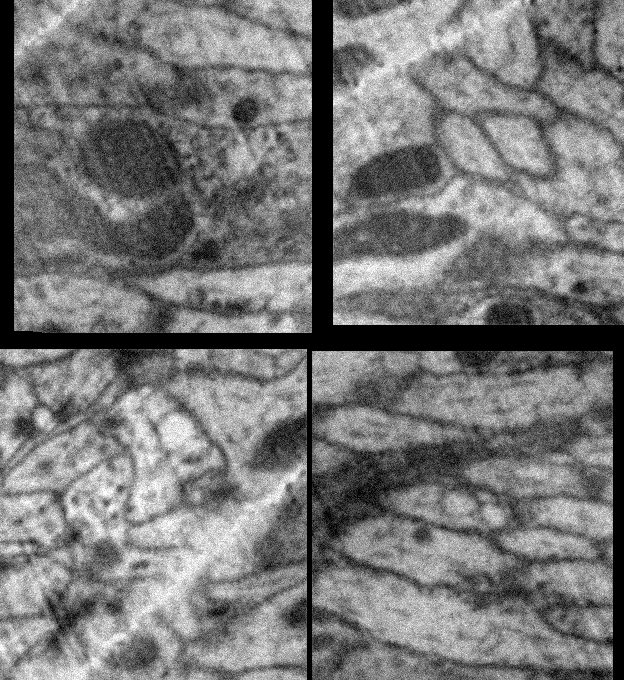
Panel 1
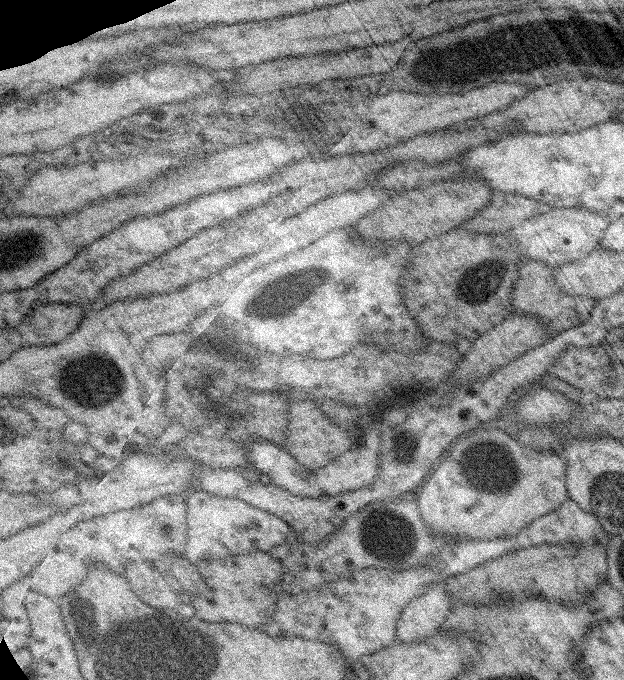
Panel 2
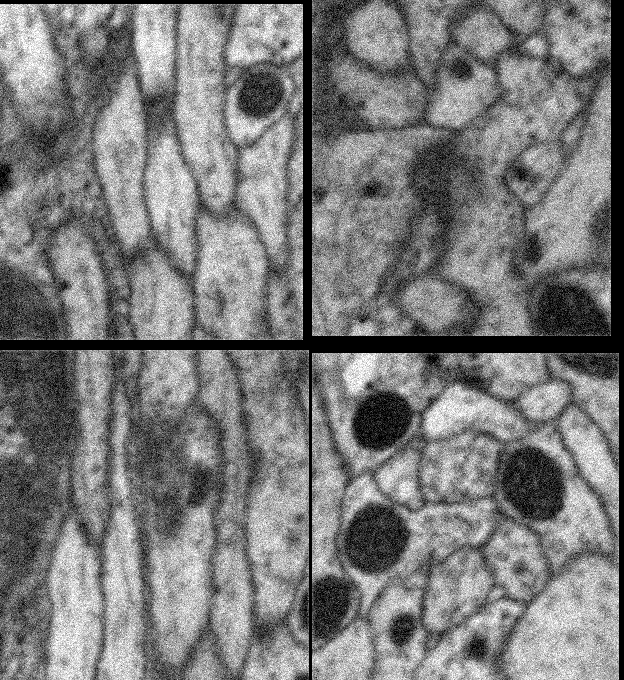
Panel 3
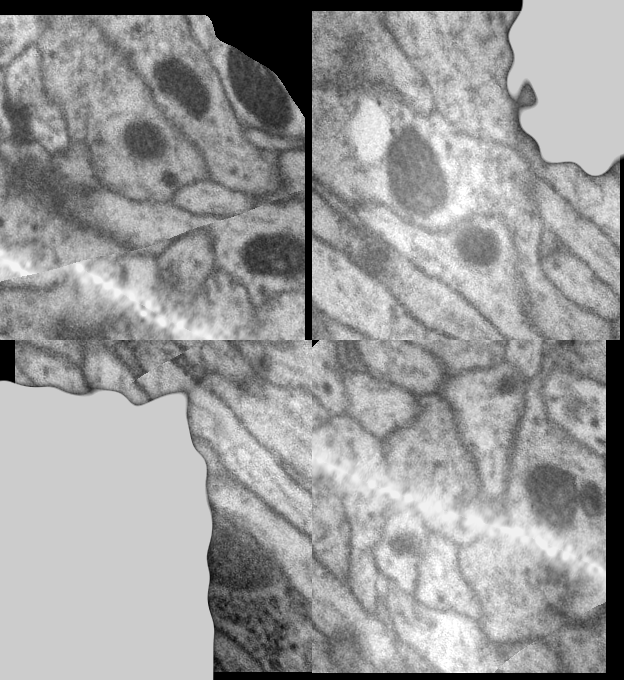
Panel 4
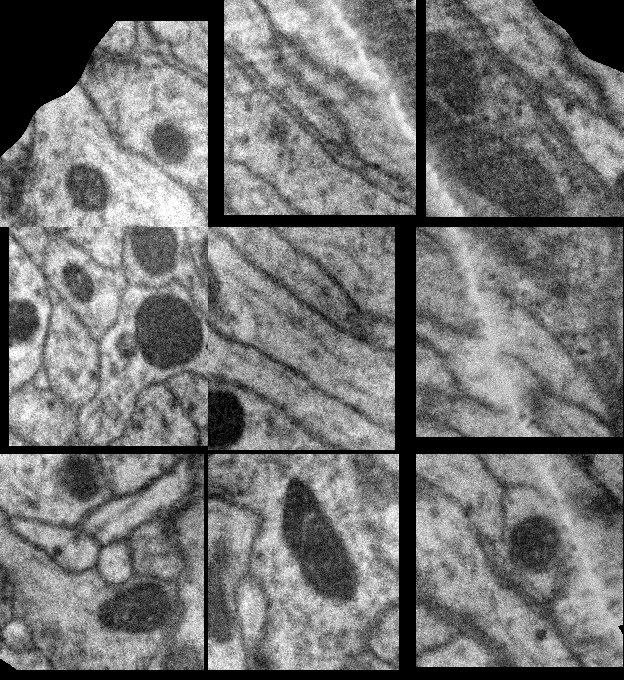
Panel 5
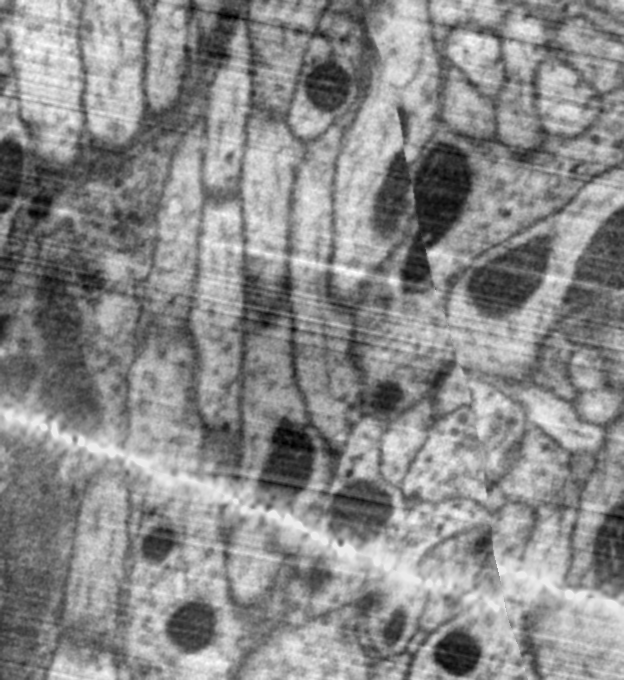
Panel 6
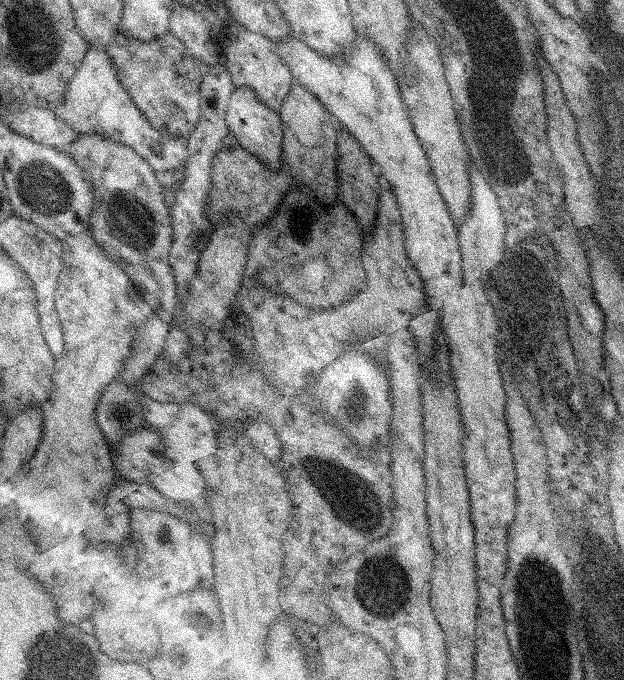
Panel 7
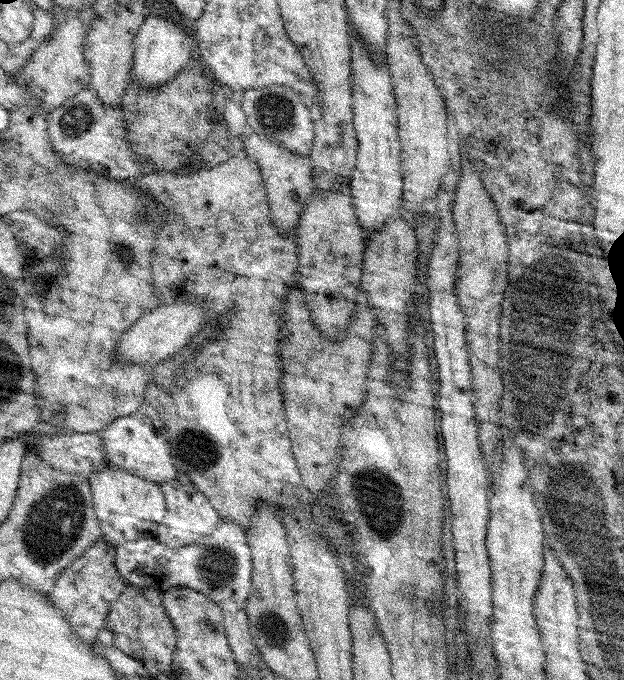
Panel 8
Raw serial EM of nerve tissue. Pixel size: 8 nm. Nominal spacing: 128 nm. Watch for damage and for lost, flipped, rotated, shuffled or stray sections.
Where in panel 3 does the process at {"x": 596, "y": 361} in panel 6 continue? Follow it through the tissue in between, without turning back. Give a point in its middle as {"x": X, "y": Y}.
{"x": 544, "y": 403}

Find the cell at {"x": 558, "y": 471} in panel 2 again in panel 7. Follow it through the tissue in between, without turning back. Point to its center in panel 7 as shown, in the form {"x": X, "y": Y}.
{"x": 57, "y": 496}

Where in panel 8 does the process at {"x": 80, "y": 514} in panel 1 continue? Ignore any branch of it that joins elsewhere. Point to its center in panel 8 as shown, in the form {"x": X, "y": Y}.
{"x": 217, "y": 566}

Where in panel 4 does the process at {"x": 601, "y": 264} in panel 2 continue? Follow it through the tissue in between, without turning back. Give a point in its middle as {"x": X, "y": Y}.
{"x": 441, "y": 583}

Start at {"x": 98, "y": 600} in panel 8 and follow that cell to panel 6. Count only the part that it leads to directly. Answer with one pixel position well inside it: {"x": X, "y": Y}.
{"x": 499, "y": 541}

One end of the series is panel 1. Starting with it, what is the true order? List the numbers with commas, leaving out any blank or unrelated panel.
1, 6, 5, 3, 8, 4, 7, 2

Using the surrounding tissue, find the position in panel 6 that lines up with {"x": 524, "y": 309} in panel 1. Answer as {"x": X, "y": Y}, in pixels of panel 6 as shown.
{"x": 340, "y": 83}

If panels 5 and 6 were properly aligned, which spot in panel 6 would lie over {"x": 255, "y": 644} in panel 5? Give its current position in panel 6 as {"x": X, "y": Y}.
{"x": 548, "y": 201}

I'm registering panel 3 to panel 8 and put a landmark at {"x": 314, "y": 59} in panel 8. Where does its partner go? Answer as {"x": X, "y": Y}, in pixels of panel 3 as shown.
{"x": 216, "y": 35}

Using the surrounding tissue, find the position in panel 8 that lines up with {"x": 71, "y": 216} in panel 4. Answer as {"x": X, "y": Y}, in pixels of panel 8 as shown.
{"x": 104, "y": 349}

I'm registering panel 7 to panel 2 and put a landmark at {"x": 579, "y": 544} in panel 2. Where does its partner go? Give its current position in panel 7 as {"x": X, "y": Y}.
{"x": 24, "y": 245}

